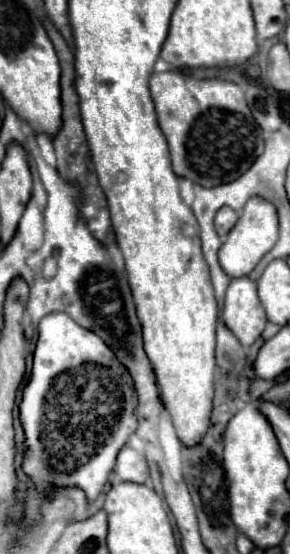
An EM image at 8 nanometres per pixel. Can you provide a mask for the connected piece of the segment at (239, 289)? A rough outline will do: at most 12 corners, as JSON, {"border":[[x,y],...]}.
{"border":[[250,277],[230,281],[222,321],[244,347],[268,319]]}

